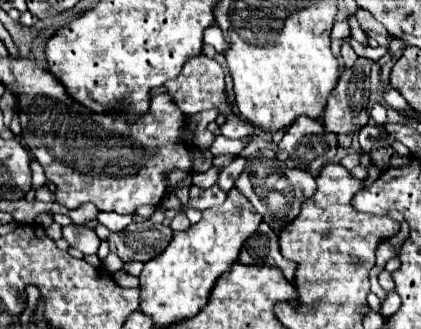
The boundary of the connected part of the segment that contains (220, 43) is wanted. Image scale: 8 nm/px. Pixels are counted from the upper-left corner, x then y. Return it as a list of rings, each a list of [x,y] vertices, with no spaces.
[[[217,24],[205,30],[205,44],[213,46],[215,52],[219,52],[219,54],[223,54],[227,50],[227,40],[223,38],[223,32],[221,32],[221,28]]]

